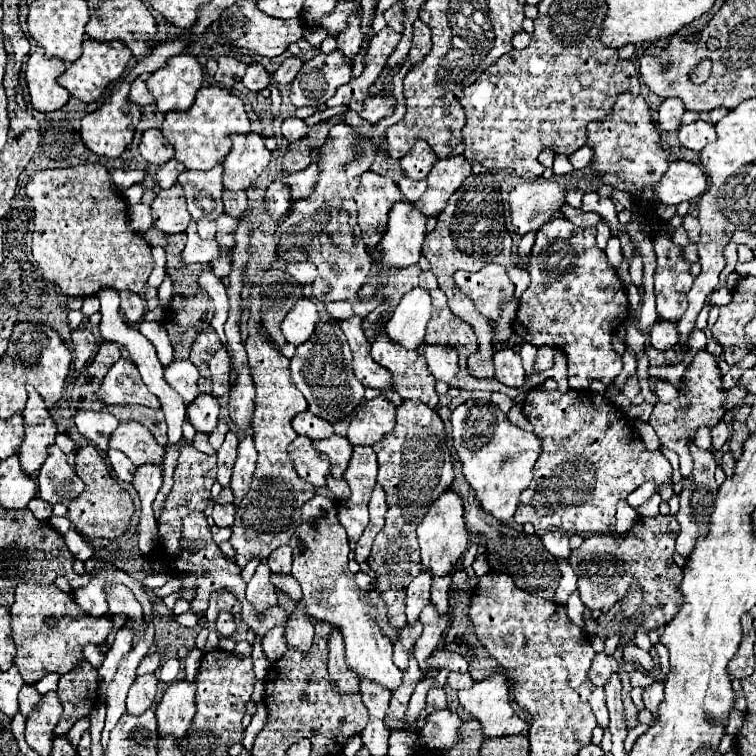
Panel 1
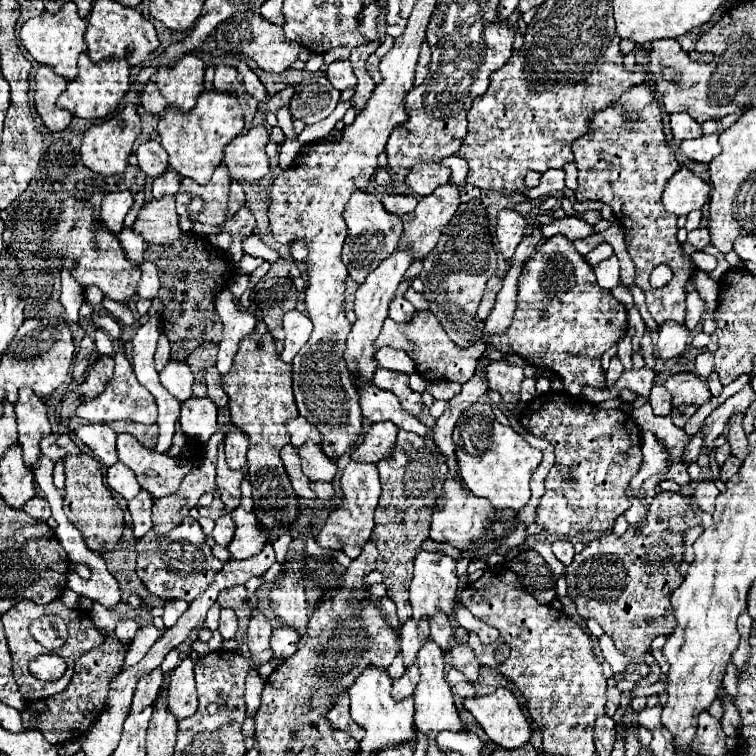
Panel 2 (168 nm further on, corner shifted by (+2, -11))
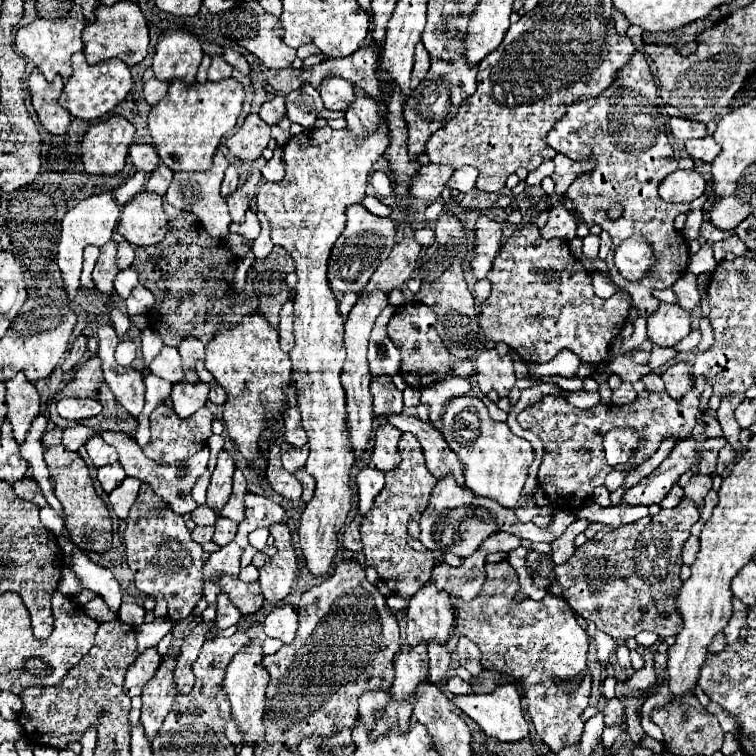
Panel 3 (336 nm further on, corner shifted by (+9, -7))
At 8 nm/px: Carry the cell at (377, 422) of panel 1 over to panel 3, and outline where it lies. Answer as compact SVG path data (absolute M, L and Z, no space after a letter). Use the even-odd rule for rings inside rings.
M383 424L377 428L377 436L375 436L375 448L371 454L371 464L377 470L391 470L397 468L401 462L401 454L397 450L397 442L401 438L401 430L391 426L391 424Z

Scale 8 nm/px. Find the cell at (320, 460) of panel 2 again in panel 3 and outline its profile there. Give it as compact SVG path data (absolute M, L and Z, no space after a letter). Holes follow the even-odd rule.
M303 446L303 448L283 448L283 468L287 472L295 472L299 468L305 466L305 460L307 460L307 454L309 454L309 446Z

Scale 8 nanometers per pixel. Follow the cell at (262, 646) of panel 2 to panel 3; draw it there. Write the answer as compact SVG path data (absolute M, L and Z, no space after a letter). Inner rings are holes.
M251 640L251 644L231 660L231 664L227 668L227 676L225 676L225 690L227 690L227 696L231 700L233 720L237 722L237 728L243 734L243 740L241 740L243 746L257 746L263 742L263 736L265 736L263 706L265 706L267 670L263 668L261 660L263 660L261 642Z

